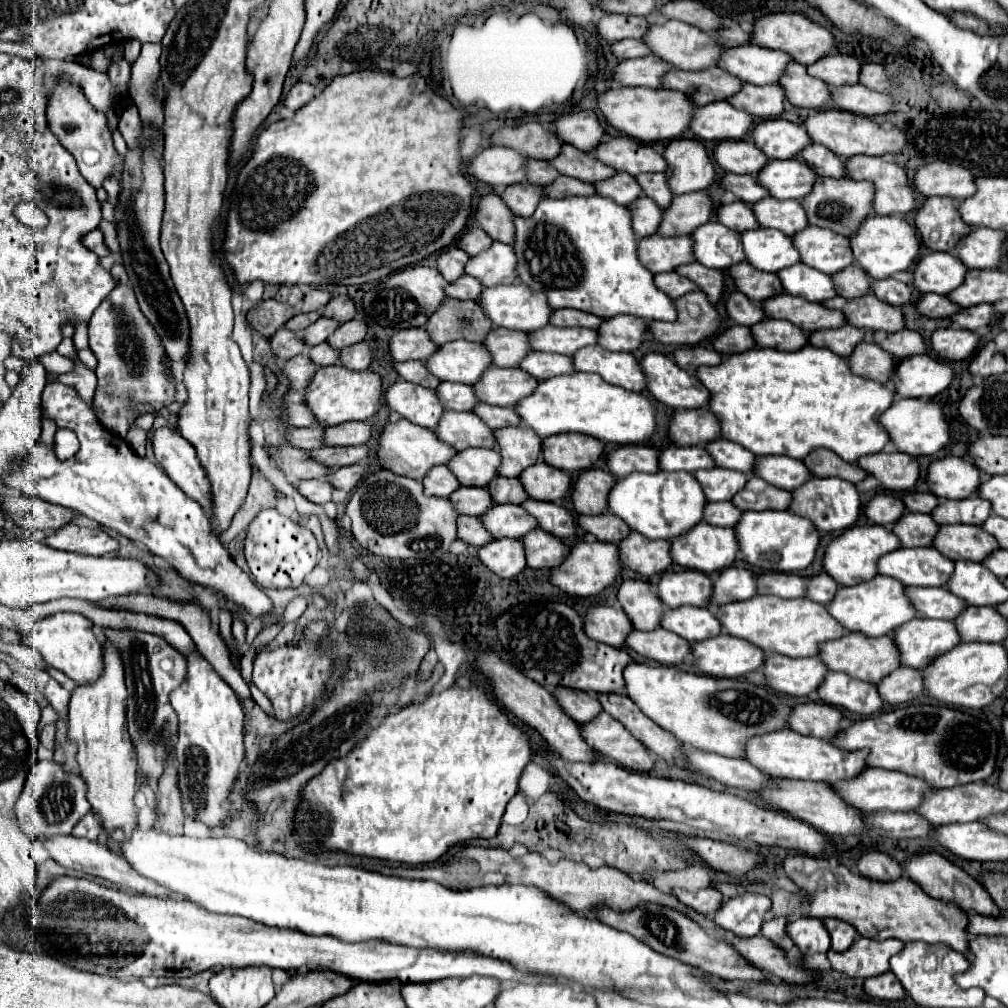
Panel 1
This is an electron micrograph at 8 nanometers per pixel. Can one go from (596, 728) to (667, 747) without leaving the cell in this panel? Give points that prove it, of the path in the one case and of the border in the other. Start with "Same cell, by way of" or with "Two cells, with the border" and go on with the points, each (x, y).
Two cells, with the border (602, 710), (611, 715), (613, 719), (617, 719), (619, 723), (622, 723), (623, 727), (634, 738), (639, 739), (653, 756)

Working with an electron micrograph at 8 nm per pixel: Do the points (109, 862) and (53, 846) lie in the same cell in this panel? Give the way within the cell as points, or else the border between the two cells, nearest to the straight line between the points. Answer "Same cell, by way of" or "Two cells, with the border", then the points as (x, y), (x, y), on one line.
Same cell, by way of (81, 853)

